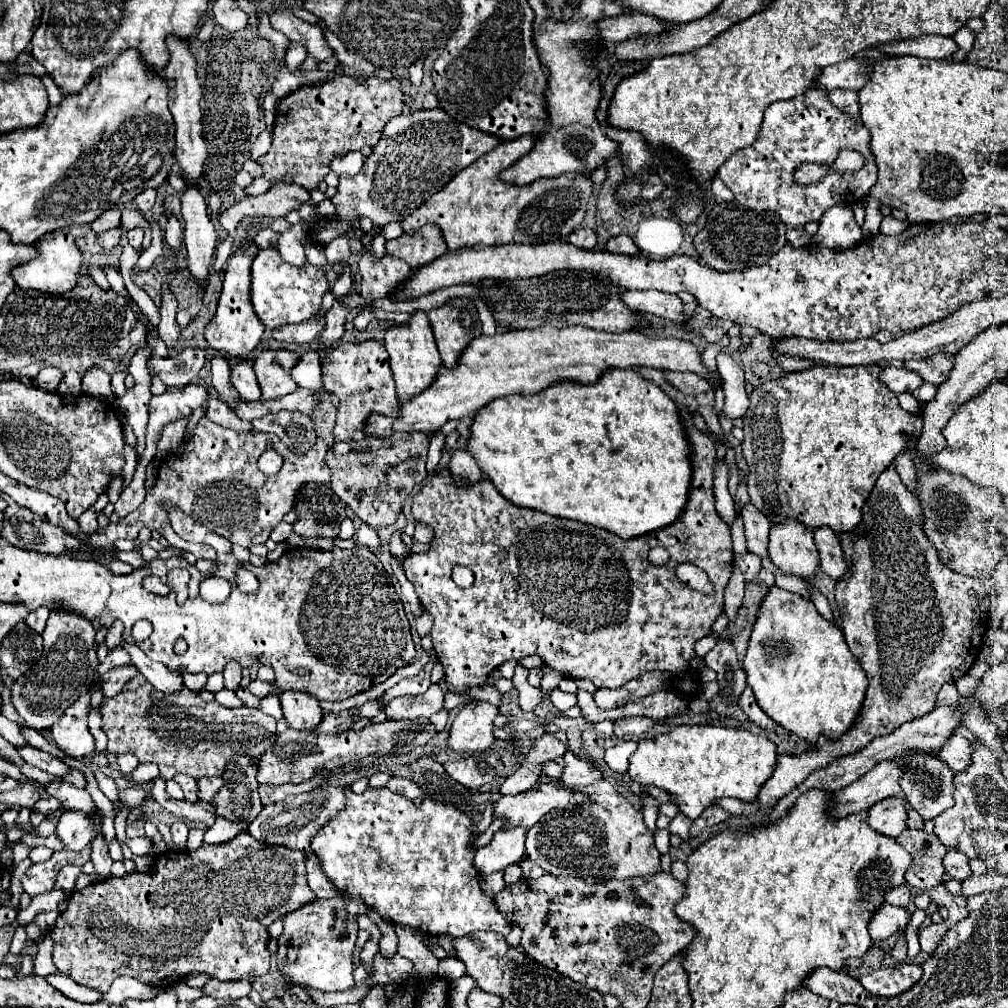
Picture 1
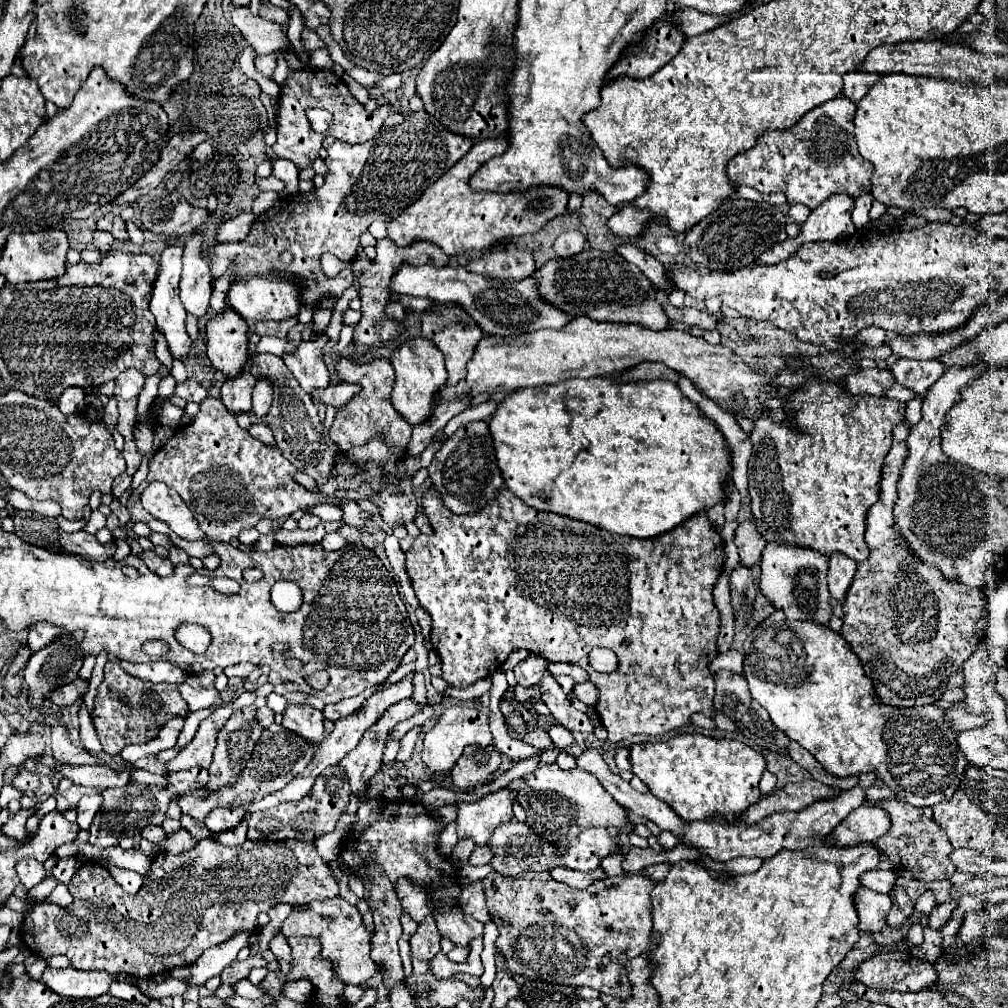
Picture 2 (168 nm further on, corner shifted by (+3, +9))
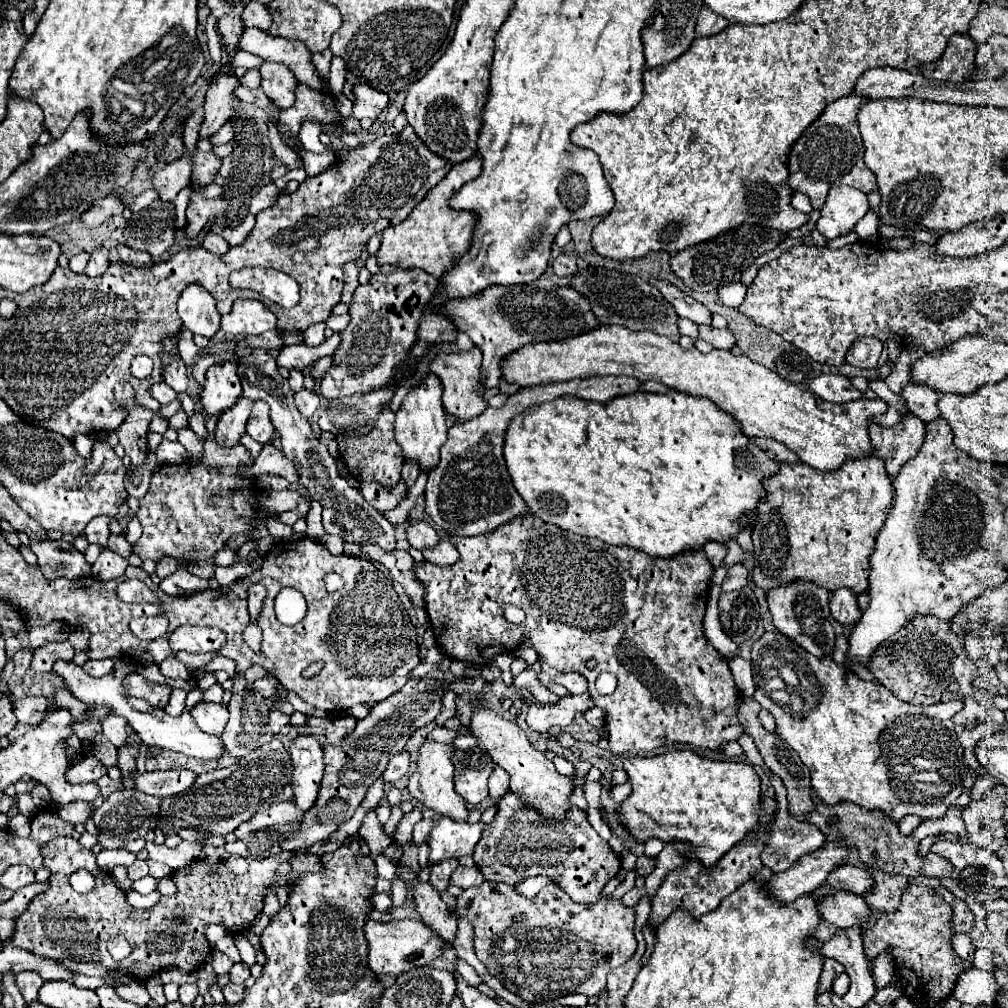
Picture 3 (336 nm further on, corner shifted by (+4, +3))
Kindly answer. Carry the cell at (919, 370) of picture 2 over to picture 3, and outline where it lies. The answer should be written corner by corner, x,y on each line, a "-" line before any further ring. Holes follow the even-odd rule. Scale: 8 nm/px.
907,382
901,390
903,398
907,400
907,406
909,410
921,418
923,422
931,422
939,416
939,408
937,408
937,402
939,402
939,396
941,392
933,392
933,388
921,388
919,384
913,384
913,382

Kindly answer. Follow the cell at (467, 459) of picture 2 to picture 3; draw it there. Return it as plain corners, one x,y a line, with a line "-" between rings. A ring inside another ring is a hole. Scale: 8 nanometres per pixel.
593,376
585,380
573,378
569,382
521,388
519,392
511,394
501,408
487,408
481,416
451,426
449,438
441,448
441,460
437,468
429,472
427,490
425,490
425,502
427,502
425,512
441,530
457,536
485,534
509,522
515,516
527,514
529,508
513,488
503,460
503,436
511,418
523,412
525,408
531,408
545,400
553,400
563,394
579,396
593,402
607,402
617,396
633,394
639,388
641,388
641,380
631,376

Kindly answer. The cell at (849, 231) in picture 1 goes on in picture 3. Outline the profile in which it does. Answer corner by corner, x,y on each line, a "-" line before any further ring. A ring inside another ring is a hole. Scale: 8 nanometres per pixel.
833,186
821,208
817,230
827,238
837,238
855,228
857,220
869,210
867,194
849,186

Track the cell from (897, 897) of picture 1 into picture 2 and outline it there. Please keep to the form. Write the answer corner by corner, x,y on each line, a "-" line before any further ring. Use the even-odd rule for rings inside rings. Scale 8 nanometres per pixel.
870,870
860,876
860,884
880,894
888,894
896,884
896,874
892,870

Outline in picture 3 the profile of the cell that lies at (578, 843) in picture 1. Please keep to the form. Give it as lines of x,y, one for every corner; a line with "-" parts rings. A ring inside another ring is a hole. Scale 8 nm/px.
475,710
471,718
471,732
477,736
481,742
481,748
489,752
493,762
501,766
509,778
511,786
509,790
517,796
521,796
521,802
525,802
529,808
535,808
543,814
543,818
553,818
555,822
563,820
567,816
567,810
571,806
571,796
573,796
573,778
571,776
561,776
555,772
555,766
551,760
543,756
543,752
535,750
531,742
527,740
525,732
511,720
501,718
499,714
491,710

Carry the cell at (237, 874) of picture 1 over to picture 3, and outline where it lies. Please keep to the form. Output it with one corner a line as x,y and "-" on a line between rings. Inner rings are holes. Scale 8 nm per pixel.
61,836
51,840
49,844
43,846
43,866
50,870
51,888
39,896
35,896
35,900
29,904
29,908
15,920
15,932
11,936
11,942
17,944
19,948
25,948
37,955
53,958
53,960
81,960
81,962
101,962
105,966
113,966
113,970
119,972
127,972
129,976
133,976
137,982
149,980
153,978
157,972
165,970
165,968
181,968
185,972
195,972
201,968
201,964
207,960
211,946
207,940
207,926
209,924
219,924
225,930
229,930
231,934
243,932
251,928
251,922
257,918
257,914
261,914
263,910
263,902
267,896
269,888
277,886
277,870
279,866
287,864
289,872
285,876
285,886
295,884
303,874
309,872
321,872
321,858
317,854
295,854
295,852
281,852
273,858
263,858
263,860
253,860
249,864
249,870
245,874
233,874
229,870
225,870
221,866
221,862
217,864
201,864
201,860
195,860
191,864
191,870
179,870
173,874
173,884
177,886
177,892
173,896
161,896
159,902
149,908
149,910
135,910
129,902
125,892
113,882
109,872
93,872
95,876
95,886
93,890
79,894
71,888
69,884
69,876
77,870
77,866
81,866
81,844
71,838
71,836
-
111,936
125,936
127,942
131,944
131,954
121,960
115,962
111,958
111,954
107,952
107,940

